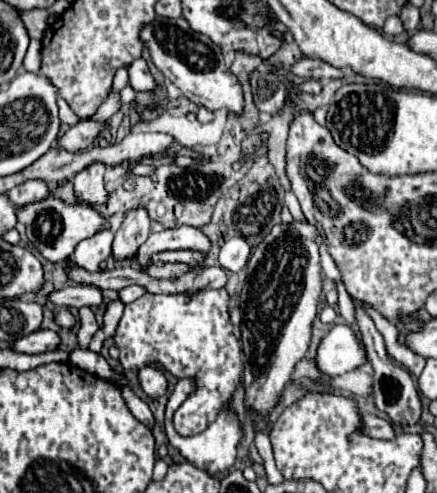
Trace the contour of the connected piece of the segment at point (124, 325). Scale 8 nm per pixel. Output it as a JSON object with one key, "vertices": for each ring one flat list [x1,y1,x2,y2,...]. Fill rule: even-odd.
{"vertices":[[207,289,195,295,153,295,145,293,137,301,125,305,125,313,115,333,119,347,119,363,133,371,151,363,159,363,177,379,191,379,195,391,175,411,173,423,179,435,197,435,217,419,231,401,233,391,241,383,241,345,233,333,229,319,229,293,225,289]]}

